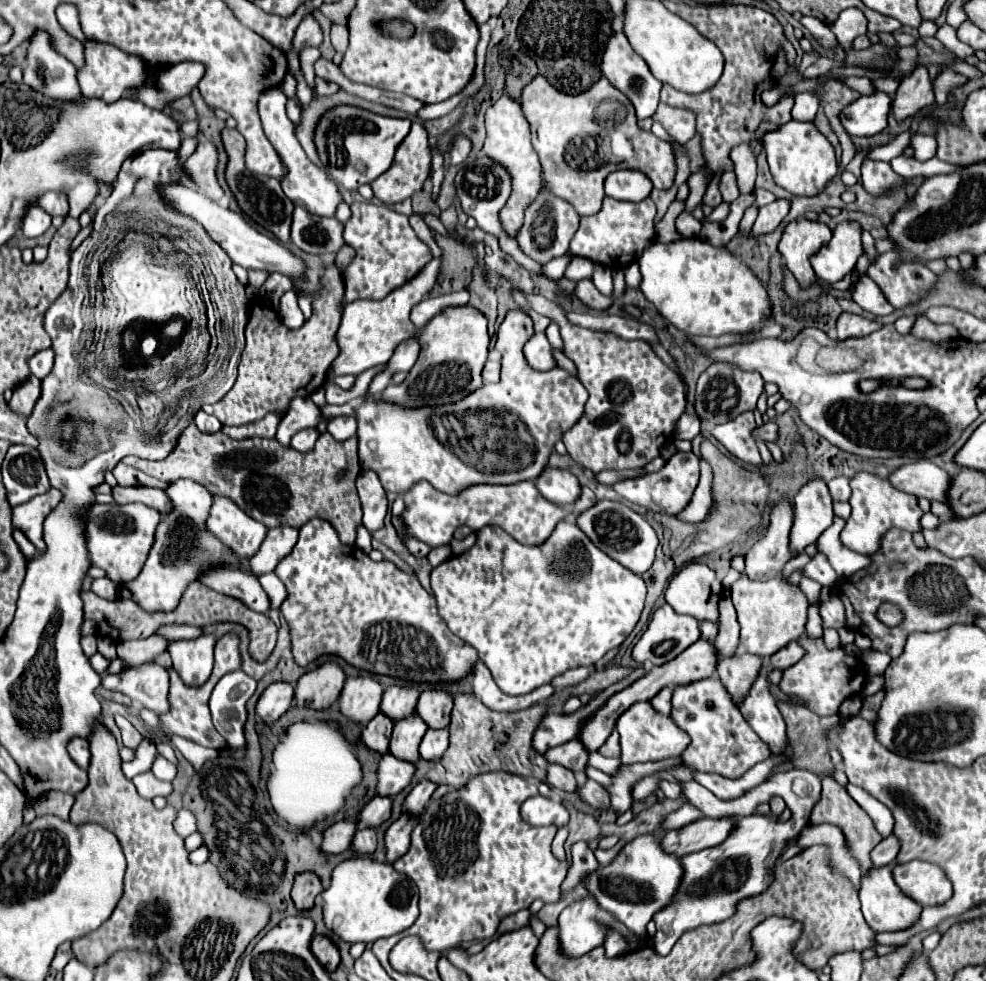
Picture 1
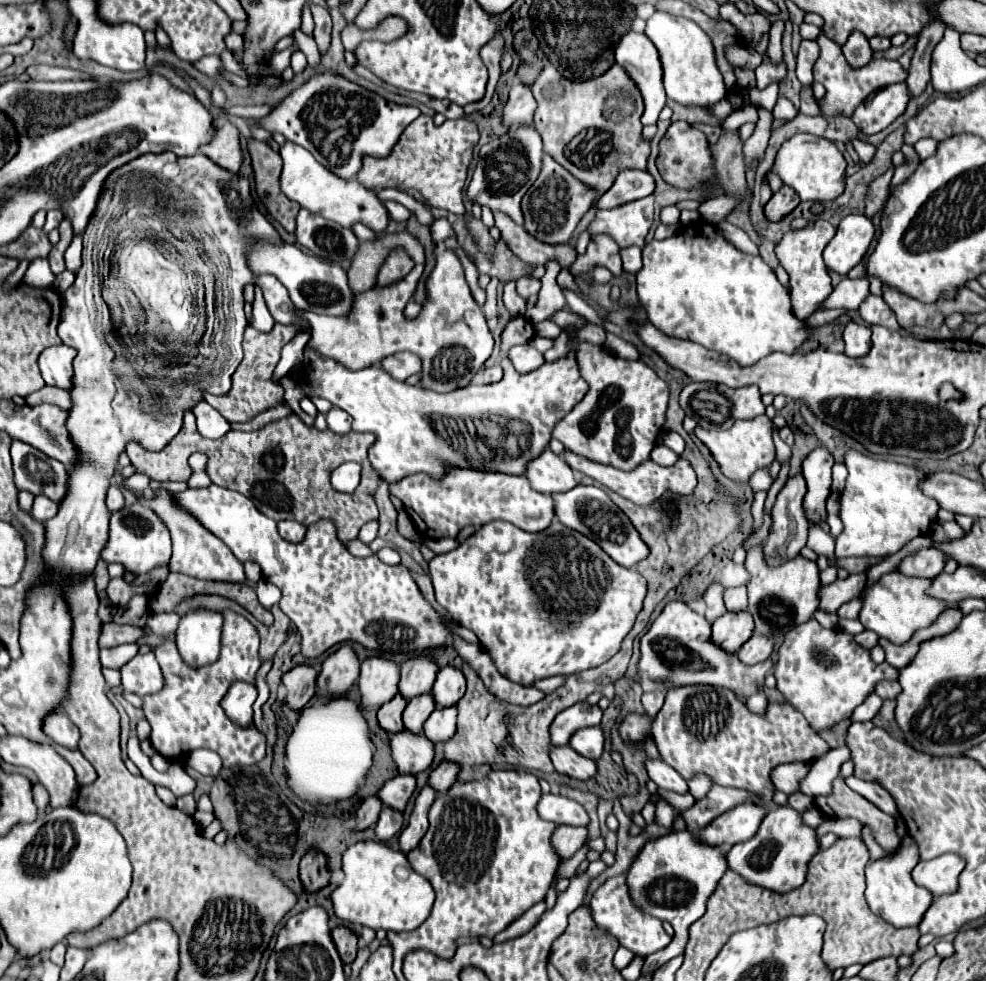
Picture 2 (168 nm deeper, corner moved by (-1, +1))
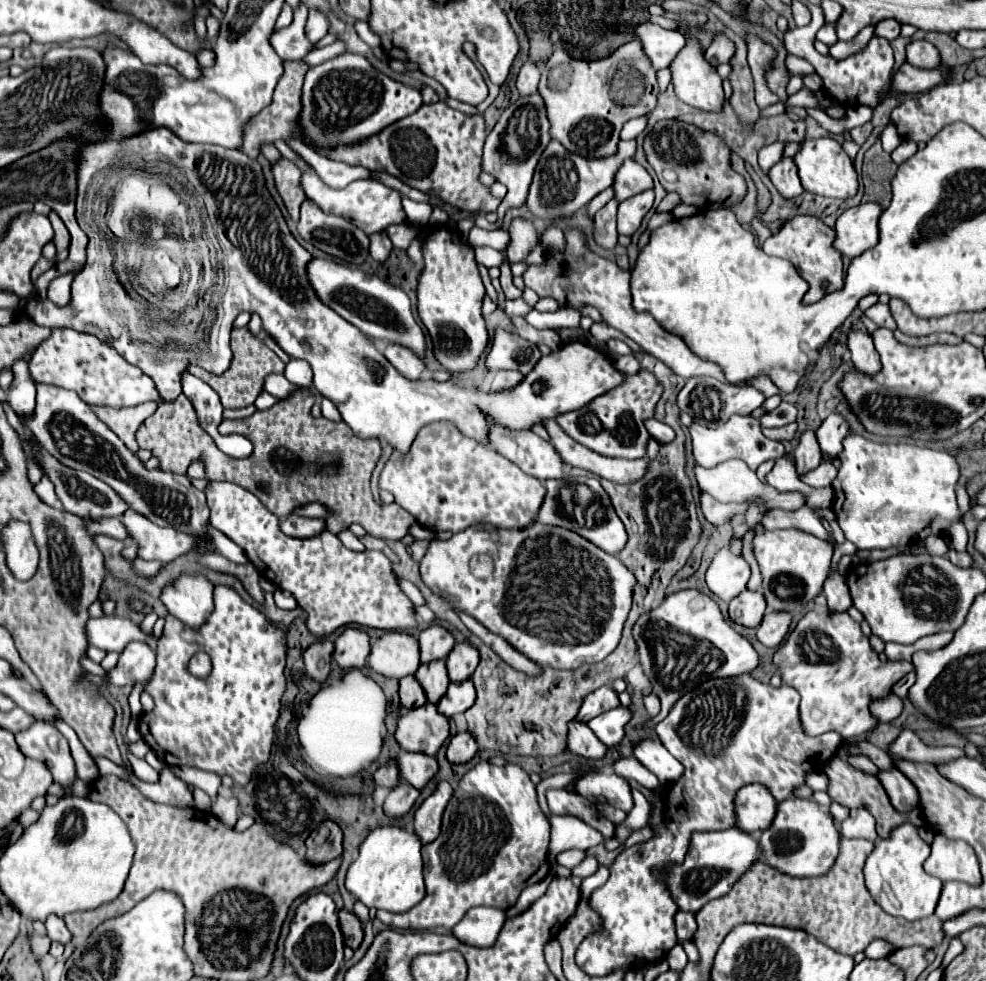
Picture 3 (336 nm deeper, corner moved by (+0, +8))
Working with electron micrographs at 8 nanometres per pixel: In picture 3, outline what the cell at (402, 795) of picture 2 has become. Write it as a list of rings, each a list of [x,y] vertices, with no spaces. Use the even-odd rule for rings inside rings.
[[[400,751],[398,753],[398,765],[402,767],[402,777],[408,783],[414,783],[414,787],[418,787],[418,789],[422,789],[438,773],[436,755]]]

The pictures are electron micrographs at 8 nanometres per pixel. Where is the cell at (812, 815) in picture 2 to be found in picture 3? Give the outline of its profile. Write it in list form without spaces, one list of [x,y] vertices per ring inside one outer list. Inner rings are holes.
[[[832,802],[832,804],[829,807],[829,812],[832,815],[836,824],[840,824],[850,814],[849,808],[842,806],[836,802]]]

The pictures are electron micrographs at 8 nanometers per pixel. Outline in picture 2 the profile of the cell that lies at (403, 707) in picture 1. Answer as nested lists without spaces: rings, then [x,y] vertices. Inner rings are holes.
[[[411,658],[401,664],[399,676],[399,696],[411,700],[415,696],[431,692],[439,668],[433,664],[431,658]]]

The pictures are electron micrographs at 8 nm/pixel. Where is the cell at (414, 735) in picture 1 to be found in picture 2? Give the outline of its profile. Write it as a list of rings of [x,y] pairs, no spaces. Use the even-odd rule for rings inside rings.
[[[423,694],[419,698],[411,698],[403,710],[403,730],[411,734],[419,734],[423,730],[423,722],[435,710],[431,702],[431,694]]]

